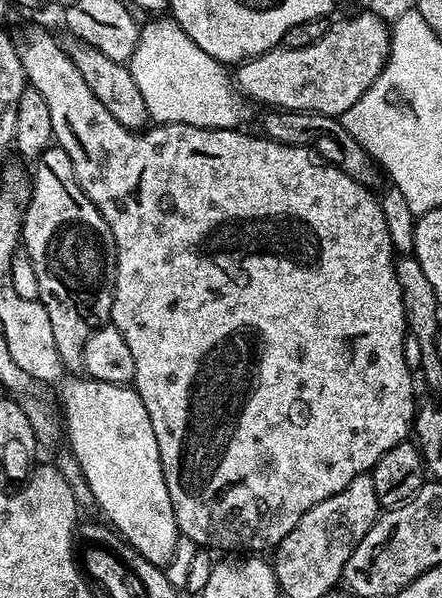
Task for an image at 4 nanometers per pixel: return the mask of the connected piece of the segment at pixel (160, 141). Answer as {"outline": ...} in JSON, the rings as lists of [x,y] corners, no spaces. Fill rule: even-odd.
{"outline":[[[31,27],[20,39],[17,39],[17,50],[19,60],[23,66],[23,71],[27,74],[30,86],[45,97],[45,105],[49,105],[49,118],[53,121],[53,139],[65,153],[69,153],[69,161],[73,161],[73,169],[77,173],[77,181],[81,189],[93,201],[93,205],[105,217],[109,229],[113,233],[115,242],[115,296],[111,306],[110,322],[125,337],[125,342],[129,345],[129,350],[133,353],[133,369],[135,370],[135,382],[133,384],[135,392],[141,397],[145,405],[145,413],[149,413],[149,421],[153,421],[153,437],[157,437],[157,449],[161,453],[161,465],[165,473],[165,485],[169,489],[169,501],[173,501],[173,513],[179,526],[179,534],[184,539],[192,539],[203,549],[214,549],[220,547],[223,553],[263,553],[263,550],[274,549],[285,536],[295,528],[297,521],[313,509],[313,505],[321,505],[329,497],[341,493],[359,475],[370,472],[372,467],[393,449],[393,445],[404,442],[412,434],[413,424],[417,414],[417,402],[415,403],[415,383],[411,380],[413,368],[405,361],[403,352],[403,340],[407,338],[409,332],[405,321],[405,305],[401,305],[401,285],[397,285],[397,273],[395,272],[395,261],[397,252],[389,237],[389,229],[385,229],[385,213],[381,213],[381,205],[374,190],[362,187],[353,177],[349,177],[341,169],[332,167],[331,164],[320,161],[315,152],[308,147],[294,147],[285,145],[272,139],[265,139],[258,134],[246,135],[243,129],[224,129],[215,131],[211,127],[194,127],[184,123],[161,123],[151,125],[142,133],[131,131],[97,97],[93,97],[93,89],[85,85],[85,77],[81,77],[77,65],[67,56],[67,50],[63,48],[62,42],[54,39],[43,27]]]}

